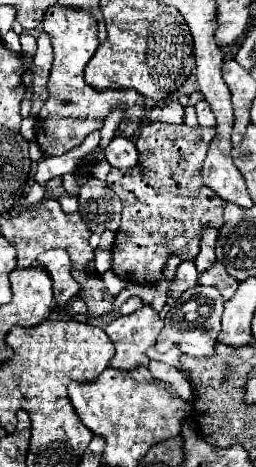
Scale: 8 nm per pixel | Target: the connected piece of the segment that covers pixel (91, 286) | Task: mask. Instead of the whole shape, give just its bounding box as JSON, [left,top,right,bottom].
[79,277,113,317]

